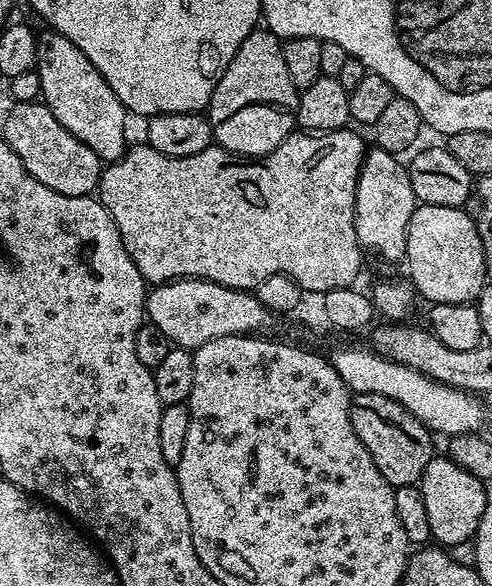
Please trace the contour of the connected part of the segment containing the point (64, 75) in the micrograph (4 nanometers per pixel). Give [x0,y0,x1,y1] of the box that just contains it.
[34,30,130,162]

